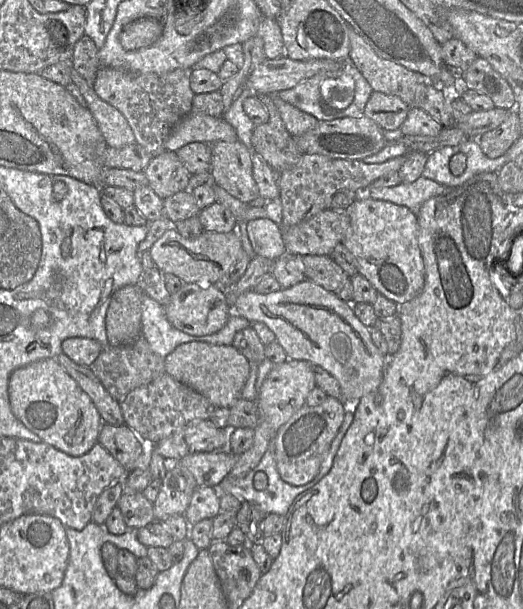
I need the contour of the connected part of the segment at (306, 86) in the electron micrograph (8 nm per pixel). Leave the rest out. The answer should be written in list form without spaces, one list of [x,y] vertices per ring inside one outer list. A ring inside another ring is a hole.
[[[344,62],[336,70],[316,74],[276,95],[303,112],[314,116],[318,121],[328,121],[343,117],[357,118],[364,115],[365,105],[372,91],[373,89],[362,73],[351,62]]]

